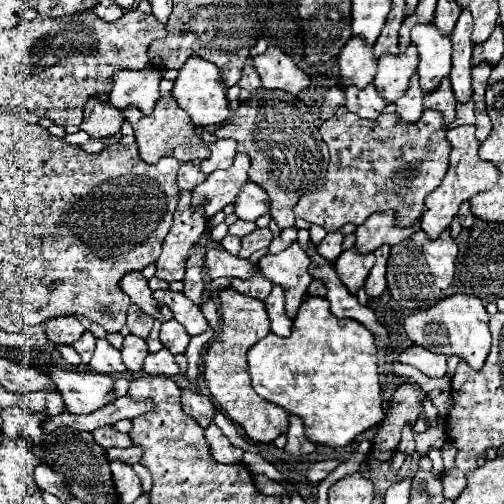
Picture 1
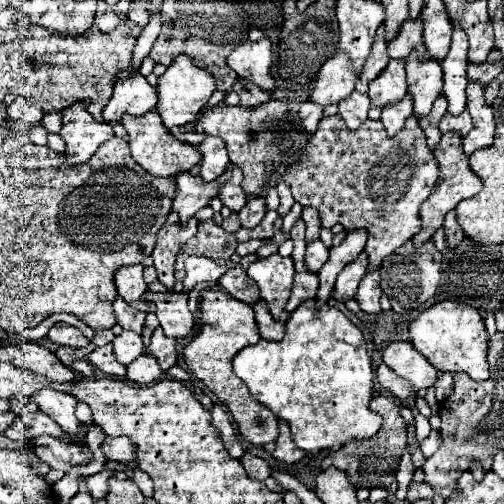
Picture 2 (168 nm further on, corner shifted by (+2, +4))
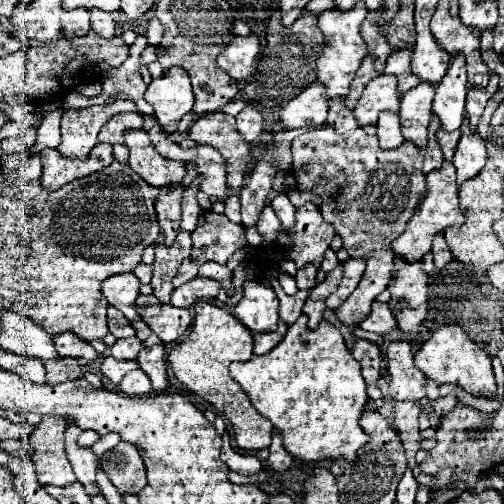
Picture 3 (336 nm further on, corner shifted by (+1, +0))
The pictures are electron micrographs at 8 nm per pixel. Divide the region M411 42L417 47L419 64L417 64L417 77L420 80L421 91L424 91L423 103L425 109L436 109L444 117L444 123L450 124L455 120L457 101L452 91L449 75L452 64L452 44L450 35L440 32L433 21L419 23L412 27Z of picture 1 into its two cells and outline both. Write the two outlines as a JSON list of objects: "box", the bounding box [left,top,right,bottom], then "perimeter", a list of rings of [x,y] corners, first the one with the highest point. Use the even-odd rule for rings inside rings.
[{"box":[411,21,453,91],"perimeter":[[[433,21],[415,24],[411,31],[411,42],[416,45],[419,57],[417,77],[421,91],[436,91],[440,81],[451,72],[453,48],[450,35],[440,32]]]},{"box":[423,77,457,124],"perimeter":[[[449,77],[440,81],[439,88],[436,88],[436,91],[425,93],[423,103],[425,109],[436,109],[436,111],[441,112],[445,124],[452,123],[457,113],[457,101]]]}]

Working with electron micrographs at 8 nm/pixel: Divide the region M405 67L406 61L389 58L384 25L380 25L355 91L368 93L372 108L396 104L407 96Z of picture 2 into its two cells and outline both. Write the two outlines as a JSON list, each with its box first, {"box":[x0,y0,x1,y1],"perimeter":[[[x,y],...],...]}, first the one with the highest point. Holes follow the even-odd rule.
[{"box":[355,25,391,93],"perimeter":[[[380,25],[376,32],[370,55],[366,58],[366,63],[362,67],[361,73],[358,74],[359,79],[357,85],[355,85],[355,91],[367,93],[370,82],[382,74],[389,60],[391,59],[387,52],[384,25]]]},{"box":[370,59,407,108],"perimeter":[[[391,59],[380,76],[370,82],[370,107],[384,108],[396,104],[407,96],[406,61]]]}]

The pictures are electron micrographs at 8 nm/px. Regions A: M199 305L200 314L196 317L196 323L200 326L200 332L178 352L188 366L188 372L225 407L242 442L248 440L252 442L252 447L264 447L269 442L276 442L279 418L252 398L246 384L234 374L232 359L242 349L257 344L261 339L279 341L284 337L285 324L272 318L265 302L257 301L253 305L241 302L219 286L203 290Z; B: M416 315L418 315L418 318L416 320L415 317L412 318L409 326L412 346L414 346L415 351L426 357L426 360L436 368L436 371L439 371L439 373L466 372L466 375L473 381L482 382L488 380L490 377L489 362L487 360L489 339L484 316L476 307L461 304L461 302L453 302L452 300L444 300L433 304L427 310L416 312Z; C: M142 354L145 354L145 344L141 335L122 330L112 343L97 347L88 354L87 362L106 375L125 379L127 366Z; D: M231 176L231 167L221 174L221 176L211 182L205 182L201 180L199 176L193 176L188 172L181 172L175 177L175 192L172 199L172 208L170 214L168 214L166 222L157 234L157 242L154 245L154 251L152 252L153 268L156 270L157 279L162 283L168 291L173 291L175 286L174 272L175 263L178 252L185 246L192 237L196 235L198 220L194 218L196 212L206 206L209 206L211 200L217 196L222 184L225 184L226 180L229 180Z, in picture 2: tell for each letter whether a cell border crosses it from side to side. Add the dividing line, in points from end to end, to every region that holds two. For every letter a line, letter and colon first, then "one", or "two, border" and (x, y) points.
A: two, border (253, 305), (254, 319), (261, 338)
B: one
C: two, border (111, 343), (115, 357), (126, 367)
D: two, border (171, 211), (175, 213), (181, 223), (190, 216), (193, 217)

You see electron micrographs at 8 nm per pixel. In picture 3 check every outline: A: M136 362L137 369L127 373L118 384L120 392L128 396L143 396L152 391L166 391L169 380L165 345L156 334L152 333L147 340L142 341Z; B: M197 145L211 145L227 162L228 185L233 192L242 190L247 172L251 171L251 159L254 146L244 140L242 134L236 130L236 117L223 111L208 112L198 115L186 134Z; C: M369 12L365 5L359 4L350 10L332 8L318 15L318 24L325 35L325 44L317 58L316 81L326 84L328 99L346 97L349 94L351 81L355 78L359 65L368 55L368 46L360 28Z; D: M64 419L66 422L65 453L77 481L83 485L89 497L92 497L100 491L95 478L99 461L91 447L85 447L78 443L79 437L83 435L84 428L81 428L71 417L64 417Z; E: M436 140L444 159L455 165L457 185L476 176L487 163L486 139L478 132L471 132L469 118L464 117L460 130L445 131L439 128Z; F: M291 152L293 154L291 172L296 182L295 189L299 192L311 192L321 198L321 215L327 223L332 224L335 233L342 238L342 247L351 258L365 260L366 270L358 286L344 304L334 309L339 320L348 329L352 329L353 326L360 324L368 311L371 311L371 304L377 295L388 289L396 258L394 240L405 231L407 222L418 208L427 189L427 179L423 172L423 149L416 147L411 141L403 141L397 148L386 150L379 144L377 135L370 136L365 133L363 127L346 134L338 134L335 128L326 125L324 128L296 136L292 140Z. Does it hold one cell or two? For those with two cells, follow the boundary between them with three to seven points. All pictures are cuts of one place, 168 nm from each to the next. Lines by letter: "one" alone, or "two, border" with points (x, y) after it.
A: two, border (137, 367), (150, 380), (152, 390)
B: one
C: one
D: one
E: two, border (461, 129), (457, 145), (452, 160)
F: one

